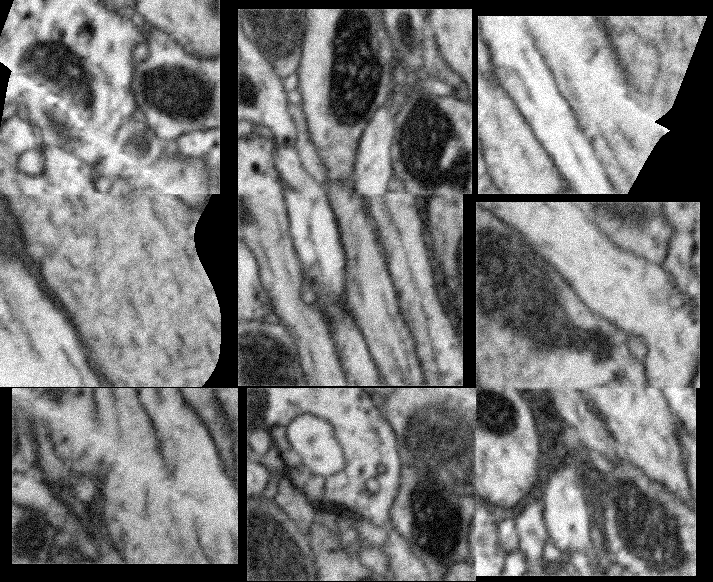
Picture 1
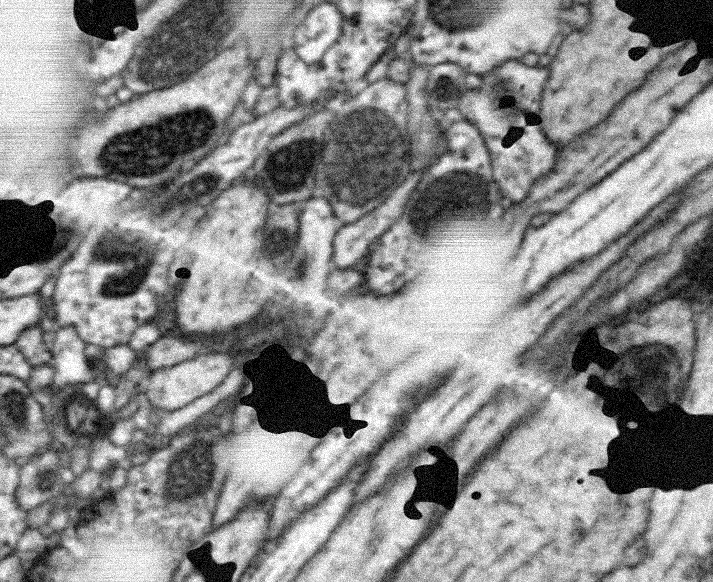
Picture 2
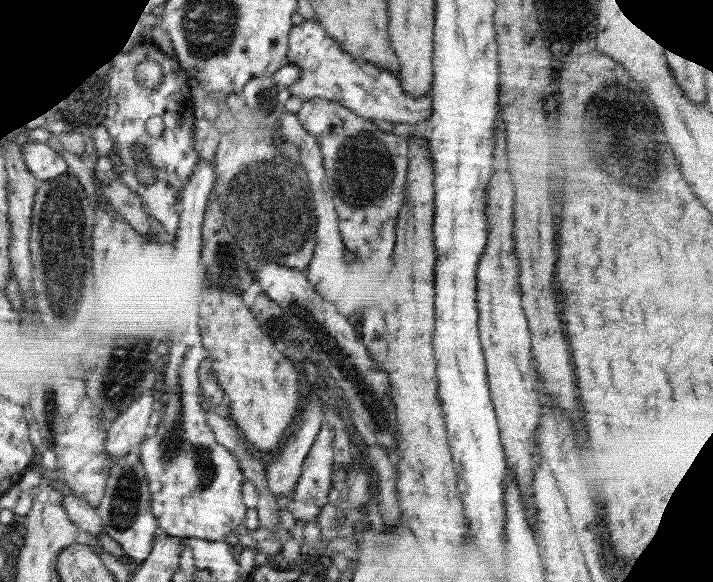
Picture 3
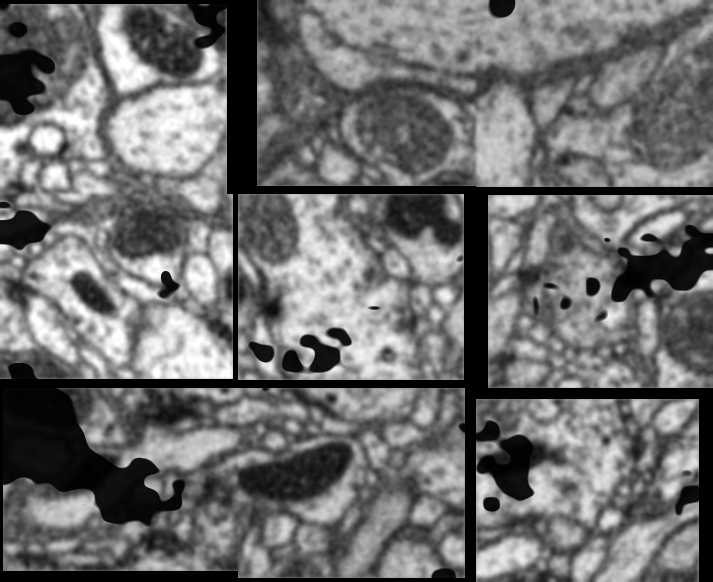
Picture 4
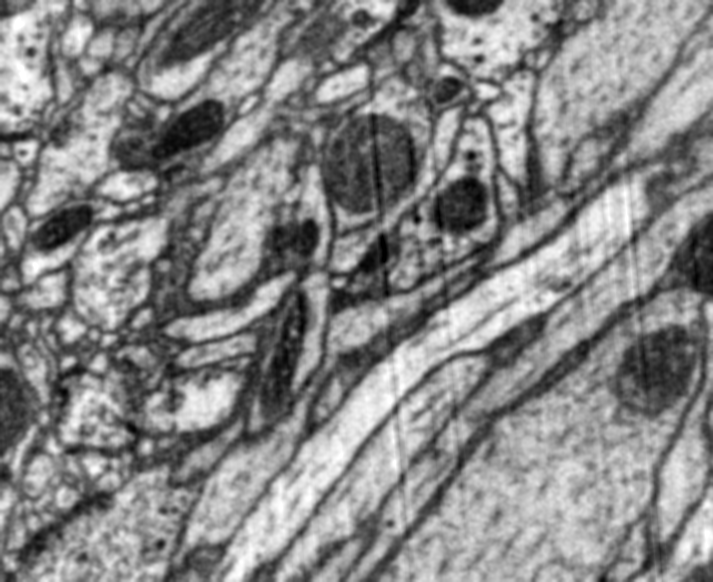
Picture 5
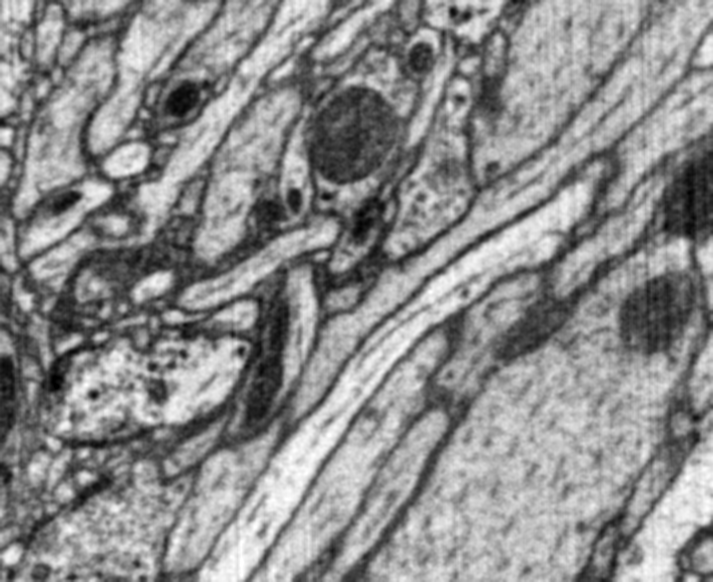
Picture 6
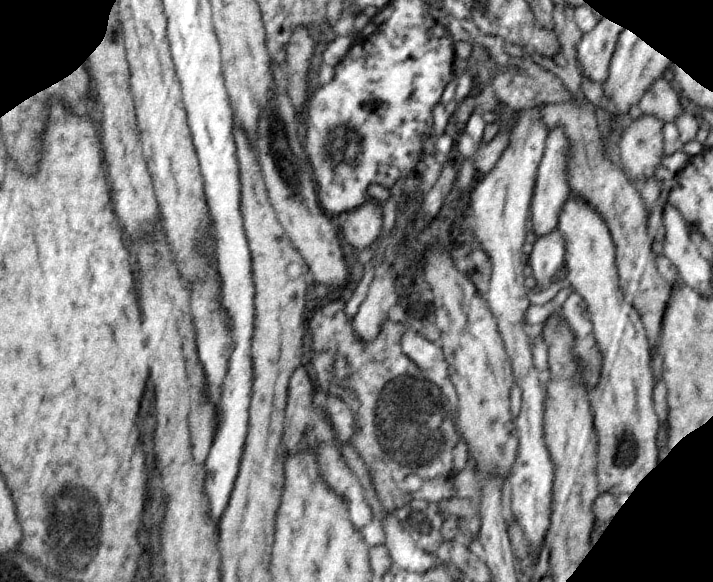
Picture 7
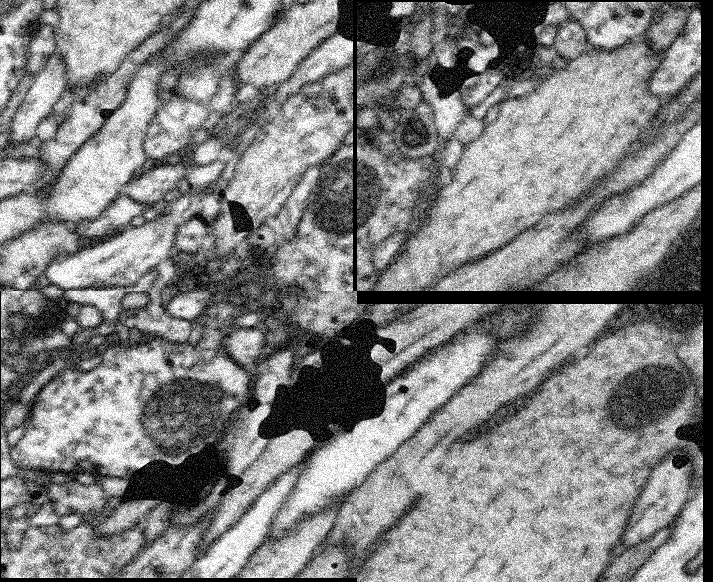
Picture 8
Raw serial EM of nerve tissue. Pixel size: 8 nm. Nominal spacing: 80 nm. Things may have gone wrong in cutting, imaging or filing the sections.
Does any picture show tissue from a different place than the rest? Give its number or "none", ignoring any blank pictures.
4

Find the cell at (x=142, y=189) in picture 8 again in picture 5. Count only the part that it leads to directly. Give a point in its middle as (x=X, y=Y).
(x=119, y=186)

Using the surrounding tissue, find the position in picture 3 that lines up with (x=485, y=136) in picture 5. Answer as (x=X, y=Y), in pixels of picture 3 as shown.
(x=324, y=103)

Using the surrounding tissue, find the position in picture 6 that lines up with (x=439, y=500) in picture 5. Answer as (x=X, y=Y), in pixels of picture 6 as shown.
(x=440, y=467)

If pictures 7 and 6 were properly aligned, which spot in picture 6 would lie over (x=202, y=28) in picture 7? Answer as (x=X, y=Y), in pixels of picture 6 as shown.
(x=218, y=560)

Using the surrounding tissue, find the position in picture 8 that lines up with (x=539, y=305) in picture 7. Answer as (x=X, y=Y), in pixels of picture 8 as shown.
(x=181, y=168)

